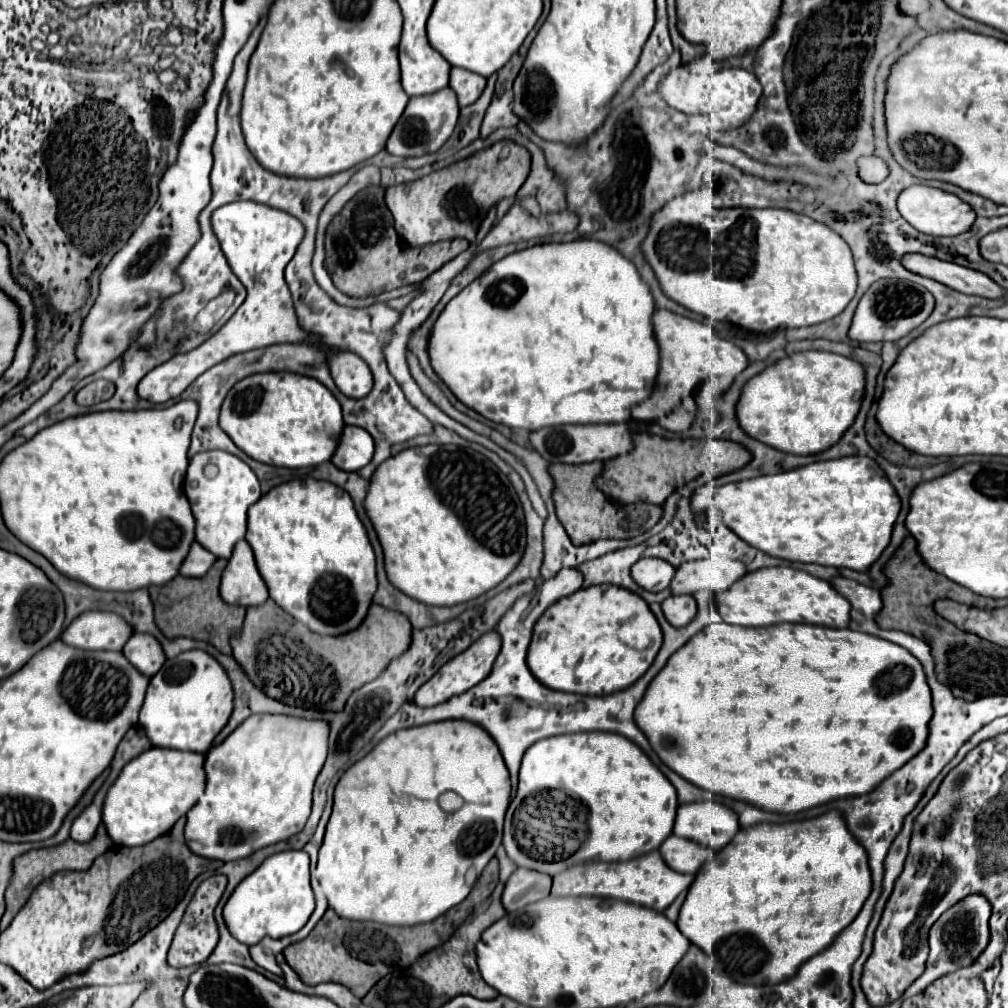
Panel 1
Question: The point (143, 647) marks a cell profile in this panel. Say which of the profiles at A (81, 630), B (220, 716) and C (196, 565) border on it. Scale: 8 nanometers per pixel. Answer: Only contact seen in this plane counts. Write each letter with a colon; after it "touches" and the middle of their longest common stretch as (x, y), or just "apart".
A: touches (127, 640)
B: touches (158, 669)
C: apart

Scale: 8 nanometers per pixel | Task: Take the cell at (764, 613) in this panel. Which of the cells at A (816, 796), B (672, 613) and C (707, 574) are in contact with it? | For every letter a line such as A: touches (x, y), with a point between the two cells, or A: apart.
A: touches (784, 622)
B: apart
C: touches (734, 581)

